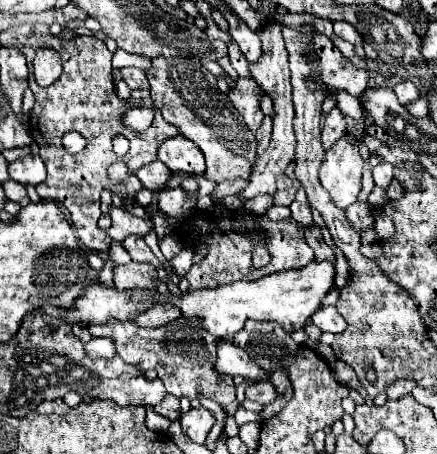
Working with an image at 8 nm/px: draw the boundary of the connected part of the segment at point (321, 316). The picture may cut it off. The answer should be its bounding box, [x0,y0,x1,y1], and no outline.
[311,306,345,334]

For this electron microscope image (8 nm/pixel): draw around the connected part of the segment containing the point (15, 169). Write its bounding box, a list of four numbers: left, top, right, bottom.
[9,154,47,186]

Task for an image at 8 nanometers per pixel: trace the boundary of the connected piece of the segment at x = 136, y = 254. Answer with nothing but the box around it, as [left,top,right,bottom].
[121,234,159,268]

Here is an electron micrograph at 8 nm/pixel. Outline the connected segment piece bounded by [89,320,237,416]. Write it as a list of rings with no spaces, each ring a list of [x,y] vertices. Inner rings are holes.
[[[113,320],[113,324],[99,324],[99,326],[89,326],[91,336],[107,336],[115,340],[117,344],[117,354],[127,362],[133,364],[137,370],[147,370],[153,368],[157,370],[159,378],[163,380],[165,388],[169,394],[177,398],[189,398],[189,400],[201,400],[201,398],[211,398],[219,406],[227,410],[229,416],[235,414],[237,410],[237,400],[235,400],[235,384],[231,376],[219,374],[213,368],[213,358],[217,358],[217,340],[213,334],[205,332],[205,328],[195,328],[191,334],[183,334],[181,338],[155,338],[155,340],[145,340],[143,338],[143,328],[137,324],[131,324],[129,328],[121,324],[119,320]]]

